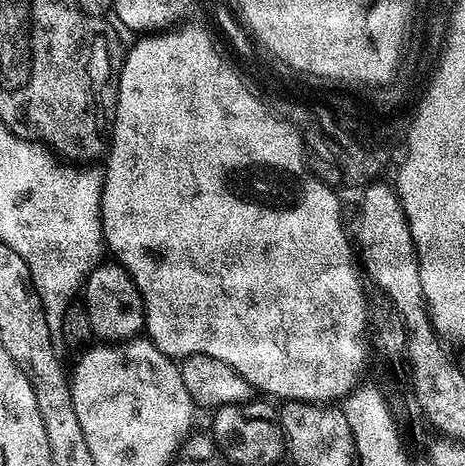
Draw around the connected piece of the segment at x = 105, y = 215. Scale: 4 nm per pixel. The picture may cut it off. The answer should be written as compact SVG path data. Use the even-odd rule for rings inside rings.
M185 30L182 33L169 34L169 37L157 37L153 39L150 35L142 36L137 39L133 45L133 50L124 54L121 63L121 78L119 79L119 87L117 88L117 110L113 116L113 132L109 142L109 152L103 161L103 191L101 192L101 230L105 236L106 250L113 253L112 260L116 264L123 266L131 275L131 279L135 283L135 287L139 291L141 300L145 303L145 327L144 332L147 334L148 340L155 343L155 347L159 347L159 351L163 351L163 355L174 359L184 359L191 355L211 355L211 359L223 359L223 363L227 363L231 367L235 367L235 371L239 371L239 375L243 375L243 379L247 379L247 383L253 385L254 390L258 394L268 395L270 398L281 397L282 402L286 401L309 401L312 403L337 403L342 399L349 397L362 384L361 372L365 369L365 360L368 359L369 353L371 357L371 341L367 336L369 332L369 303L367 300L366 286L361 286L361 277L363 281L363 273L359 268L358 258L355 256L355 245L345 234L345 221L341 218L341 201L333 194L333 189L324 180L315 183L309 187L309 191L305 195L295 195L295 211L291 211L291 215L287 215L287 211L271 211L265 209L261 205L263 203L263 193L265 187L261 185L261 179L257 181L257 177L263 177L263 171L269 171L269 163L275 167L287 167L287 169L299 169L299 157L287 157L287 149L293 149L295 141L287 141L293 139L292 133L285 130L285 125L277 124L277 121L269 120L261 112L261 106L253 101L249 94L245 93L241 85L238 85L237 78L221 65L221 61L214 57L212 49L209 49L209 41L205 40L204 34L197 30Z

